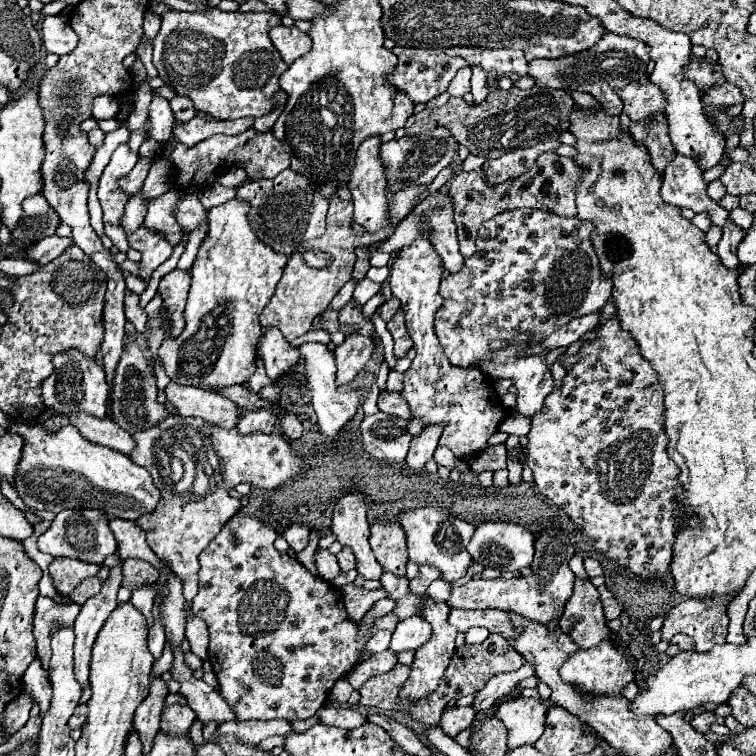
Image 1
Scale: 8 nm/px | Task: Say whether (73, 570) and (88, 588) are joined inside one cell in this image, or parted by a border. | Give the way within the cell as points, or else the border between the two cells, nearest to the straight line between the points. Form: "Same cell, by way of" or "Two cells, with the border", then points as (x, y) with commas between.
Two cells, with the border (69, 596), (84, 580), (86, 580), (86, 578), (90, 579), (96, 576)

